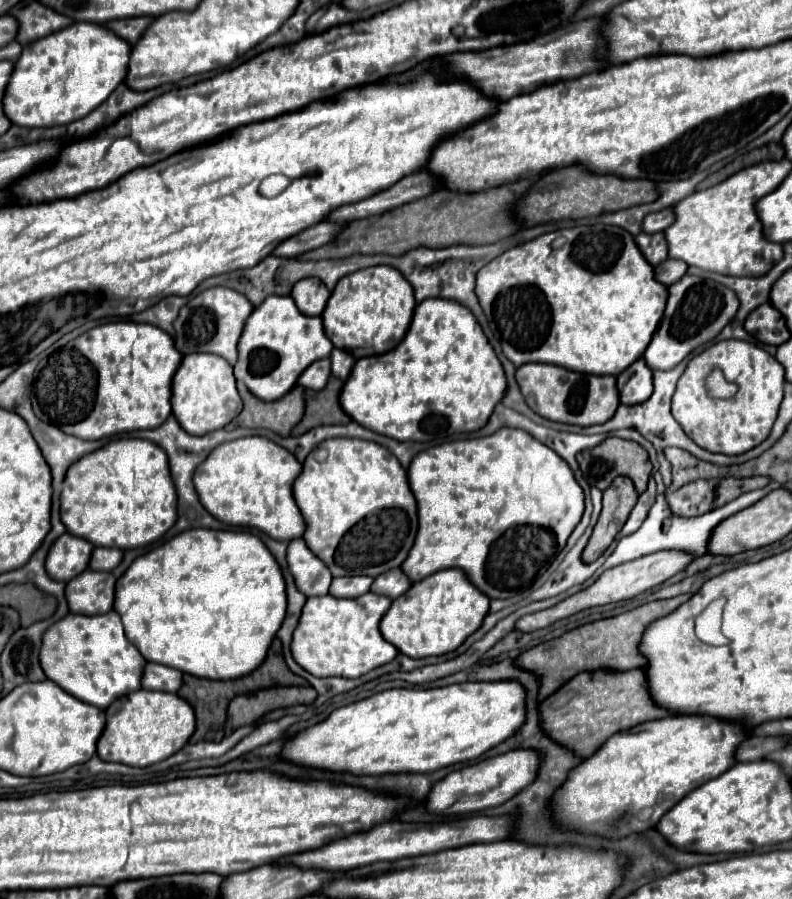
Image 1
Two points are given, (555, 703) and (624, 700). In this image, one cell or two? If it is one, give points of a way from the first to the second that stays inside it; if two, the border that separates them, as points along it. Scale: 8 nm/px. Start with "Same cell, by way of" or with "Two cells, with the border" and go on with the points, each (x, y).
Same cell, by way of (595, 692)

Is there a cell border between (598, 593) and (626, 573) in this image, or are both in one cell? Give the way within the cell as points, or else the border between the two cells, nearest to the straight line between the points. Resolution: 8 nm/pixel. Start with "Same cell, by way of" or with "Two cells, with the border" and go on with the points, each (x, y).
Same cell, by way of (615, 584)

